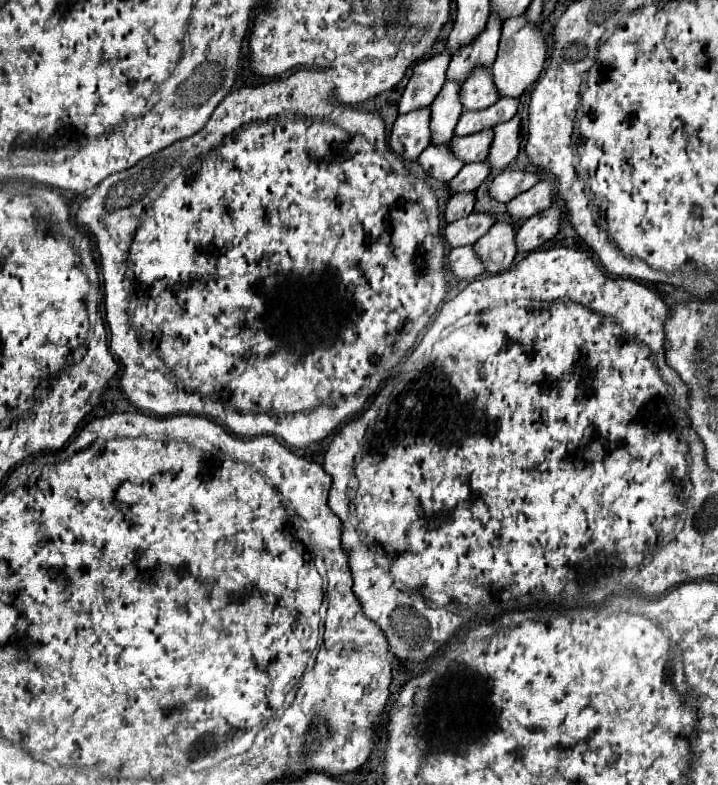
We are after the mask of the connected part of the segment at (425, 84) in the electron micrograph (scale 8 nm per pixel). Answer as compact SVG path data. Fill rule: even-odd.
M442 50L440 54L420 60L414 66L408 86L400 100L400 114L406 114L410 110L432 104L432 100L440 92L442 84L446 82L448 62L450 62L450 54L446 50Z

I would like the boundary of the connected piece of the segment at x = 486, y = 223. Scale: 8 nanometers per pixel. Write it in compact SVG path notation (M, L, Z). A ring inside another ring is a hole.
M472 212L462 220L456 220L446 226L444 236L452 248L476 244L478 238L490 230L490 226L496 222L496 216L492 212Z

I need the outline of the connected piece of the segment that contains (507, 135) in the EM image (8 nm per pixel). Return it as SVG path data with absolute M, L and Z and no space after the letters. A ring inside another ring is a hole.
M516 114L508 122L502 122L500 126L494 128L494 142L492 142L492 148L488 154L488 162L492 168L496 168L496 170L506 168L518 156L520 142L522 142L520 122L522 120Z

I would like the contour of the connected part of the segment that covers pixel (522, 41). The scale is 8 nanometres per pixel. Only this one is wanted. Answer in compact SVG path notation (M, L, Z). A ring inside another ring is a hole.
M526 14L504 20L498 56L496 56L494 66L492 66L494 84L500 92L500 96L516 96L518 98L532 82L536 82L540 72L542 72L542 66L546 62L546 54L548 54L546 38L544 38L538 24L528 22Z

